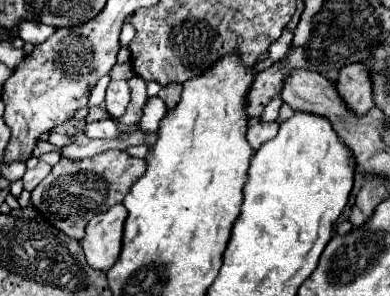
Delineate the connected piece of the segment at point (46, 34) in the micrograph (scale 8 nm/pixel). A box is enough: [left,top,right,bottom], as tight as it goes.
[19,20,55,46]

